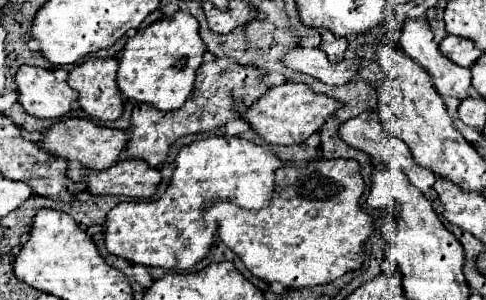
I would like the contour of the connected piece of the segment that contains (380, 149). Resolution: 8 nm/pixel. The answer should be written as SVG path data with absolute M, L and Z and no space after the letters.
M362 113L360 117L354 117L354 119L346 121L346 123L342 123L342 127L340 127L340 139L342 139L346 145L350 145L350 147L368 153L368 155L374 157L378 163L384 163L386 167L404 171L406 177L408 177L408 181L410 181L414 187L418 187L428 199L436 199L436 193L430 191L432 185L434 185L434 181L436 181L434 173L428 171L428 169L424 169L424 167L420 167L420 165L416 165L414 159L412 159L412 153L410 153L408 145L406 145L402 139L398 139L396 135L388 135L386 129L382 127L380 119L374 121L370 113Z

